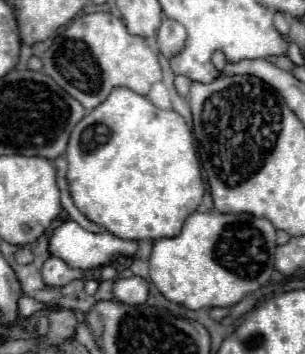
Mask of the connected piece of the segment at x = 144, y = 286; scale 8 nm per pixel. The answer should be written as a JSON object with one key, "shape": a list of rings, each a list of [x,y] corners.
{"shape":[[[140,276],[120,278],[120,280],[114,280],[112,292],[114,292],[114,298],[124,304],[130,304],[130,306],[144,304],[148,298],[148,282]]]}

